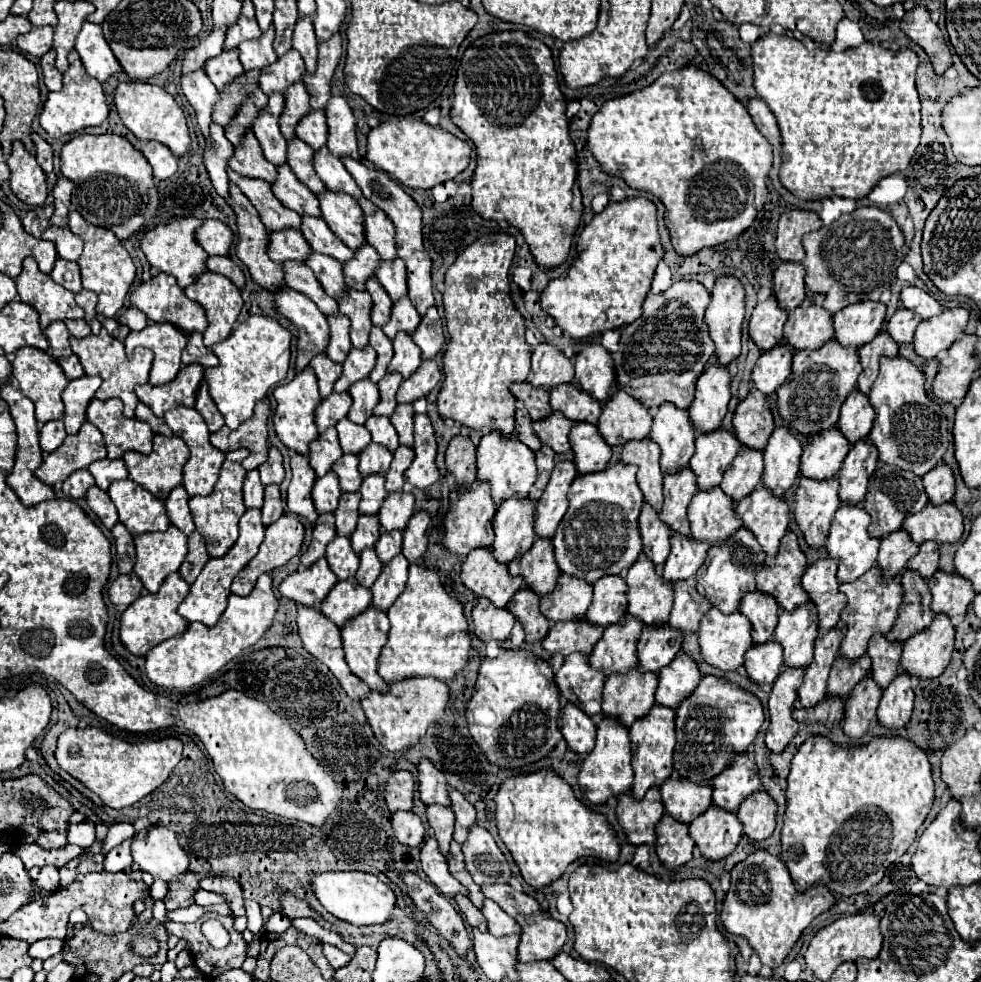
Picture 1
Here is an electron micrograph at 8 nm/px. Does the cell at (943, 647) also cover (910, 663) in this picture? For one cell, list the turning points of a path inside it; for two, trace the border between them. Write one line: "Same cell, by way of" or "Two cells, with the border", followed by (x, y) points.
Same cell, by way of (930, 667)

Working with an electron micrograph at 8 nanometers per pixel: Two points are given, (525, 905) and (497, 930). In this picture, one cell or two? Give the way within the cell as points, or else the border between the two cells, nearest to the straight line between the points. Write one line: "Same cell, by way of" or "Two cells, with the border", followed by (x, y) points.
Two cells, with the border (486, 898), (495, 901), (505, 913), (515, 918)

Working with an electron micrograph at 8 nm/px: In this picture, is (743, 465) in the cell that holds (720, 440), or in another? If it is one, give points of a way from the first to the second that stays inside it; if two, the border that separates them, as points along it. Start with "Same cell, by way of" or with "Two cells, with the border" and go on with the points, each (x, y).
Two cells, with the border (720, 486), (723, 475), (726, 473), (726, 470), (729, 468), (729, 465), (733, 463), (735, 457), (739, 454), (739, 451), (742, 448)

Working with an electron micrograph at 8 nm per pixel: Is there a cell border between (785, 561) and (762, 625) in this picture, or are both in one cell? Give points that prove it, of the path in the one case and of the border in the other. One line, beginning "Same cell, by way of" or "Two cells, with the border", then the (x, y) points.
Two cells, with the border (756, 590), (760, 591), (762, 594), (764, 594), (764, 596), (772, 597), (772, 600), (774, 600), (776, 604), (779, 604), (781, 611)

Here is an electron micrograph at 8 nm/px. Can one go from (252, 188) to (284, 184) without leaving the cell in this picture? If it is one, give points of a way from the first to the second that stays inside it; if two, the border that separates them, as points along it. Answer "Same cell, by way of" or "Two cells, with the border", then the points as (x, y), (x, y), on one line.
Two cells, with the border (271, 184), (273, 195), (285, 207), (296, 211), (300, 216)

